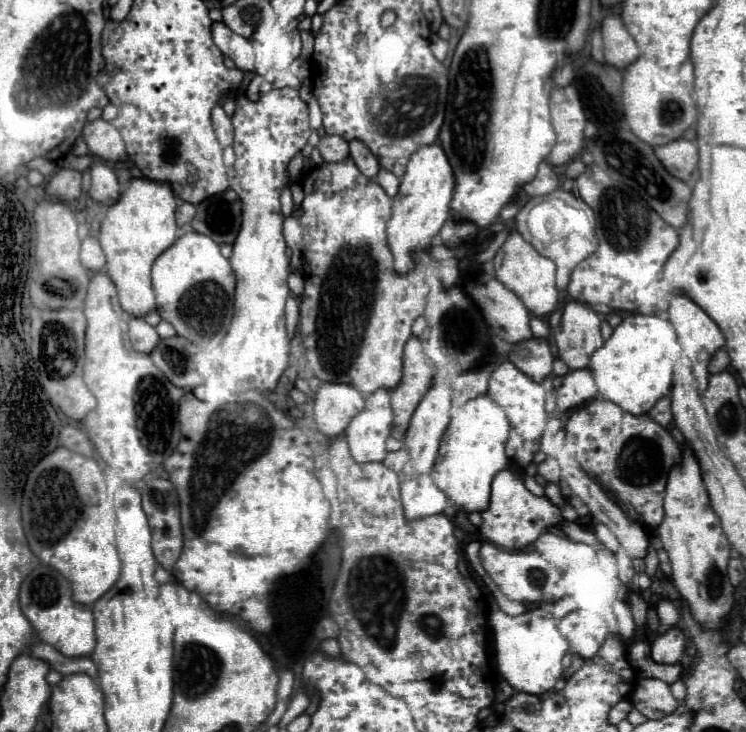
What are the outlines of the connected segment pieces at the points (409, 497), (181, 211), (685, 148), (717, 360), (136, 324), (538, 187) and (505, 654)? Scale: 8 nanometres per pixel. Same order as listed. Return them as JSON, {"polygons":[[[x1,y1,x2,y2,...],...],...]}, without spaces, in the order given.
{"polygons":[[[431,474,421,476,403,476,401,480,401,500,405,508,405,516,409,520,441,514,447,498,443,490,439,490,431,478]],[[183,202,179,208,177,208,177,226,183,226,187,222,191,222,195,218,195,206,189,204,189,202]],[[677,138,677,142,657,146,655,154,661,160,661,164,669,170,669,174,685,182,697,166,697,144,685,138]],[[721,348,721,350,717,350,717,354,713,354,713,358,711,358,711,362,709,362,709,374,723,372,727,366,729,366,729,356,727,356,727,352]],[[129,316,129,338,137,352,147,352,147,354,159,342,159,334,155,332,155,328,137,316]],[[541,162,537,170,537,178,533,178,533,182,527,182,523,190,527,192,527,196,543,196,543,194,553,192,557,186,559,186,559,178,553,166,549,166,547,162]],[[497,606,491,608,495,612,495,616,491,616,493,620,493,632,495,632,495,658,497,658,497,670,499,674,519,692,527,692,527,694,543,694,547,690,551,690,555,686,555,682,563,676,563,656,569,652,569,642,559,634,557,626,555,626,555,618,551,616,551,612,547,612,545,608,533,608,529,612,523,612,519,616,507,616,503,614]]]}

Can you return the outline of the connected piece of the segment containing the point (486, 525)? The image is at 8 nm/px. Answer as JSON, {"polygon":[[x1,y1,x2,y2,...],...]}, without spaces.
{"polygon":[[501,470,491,484,491,498,489,498,489,512,481,512,481,526,479,532,485,540,493,542,499,548,519,550,533,544,549,526,555,526,563,520,559,508,553,506,547,498,533,496,521,480,519,470]]}

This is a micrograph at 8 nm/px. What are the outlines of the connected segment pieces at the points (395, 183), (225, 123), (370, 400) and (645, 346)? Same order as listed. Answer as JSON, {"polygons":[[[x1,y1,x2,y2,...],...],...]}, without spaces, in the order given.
{"polygons":[[[379,168,375,180,383,186,383,190,389,194,389,198,395,198,395,194,397,194,397,190,399,190,399,178,397,178,395,174,387,172,385,168]],[[219,104,213,108,211,120,213,120,213,128,215,128,215,134,221,146,231,146,233,144,233,124,231,124,231,118,225,114,225,110]],[[379,388,365,400,365,408,345,430,351,456,357,462,381,462,387,454,385,440,391,434,393,414,389,390]],[[629,314,611,334,611,338,593,352,589,370,593,372,599,394,619,404,629,414,647,414,653,404,671,394,673,364,681,358,681,344,673,324,659,316]]]}

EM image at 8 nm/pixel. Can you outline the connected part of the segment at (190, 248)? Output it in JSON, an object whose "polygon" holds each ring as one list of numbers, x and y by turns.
{"polygon":[[187,232,175,240,155,262,153,262,153,290,157,298,157,310,161,318,171,322,181,336,191,342,197,342,205,336,213,336,225,322,227,314,233,312,233,294,235,294,235,274,231,270,229,260,221,256,219,244,215,244,209,236,199,232]]}

